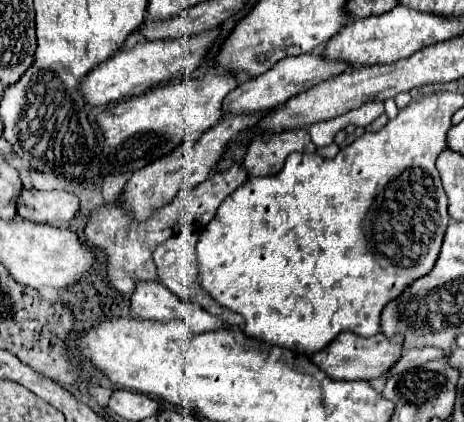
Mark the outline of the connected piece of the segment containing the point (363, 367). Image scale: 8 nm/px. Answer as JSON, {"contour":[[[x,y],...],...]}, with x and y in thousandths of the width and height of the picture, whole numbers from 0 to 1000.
{"contour":[[[746,782],[746,787],[733,787],[724,806],[716,806],[698,829],[681,834],[668,853],[720,900],[802,900],[802,896],[828,891],[862,853],[866,810],[871,810],[871,796],[862,791],[828,796],[819,787],[802,801],[784,801]]]}

